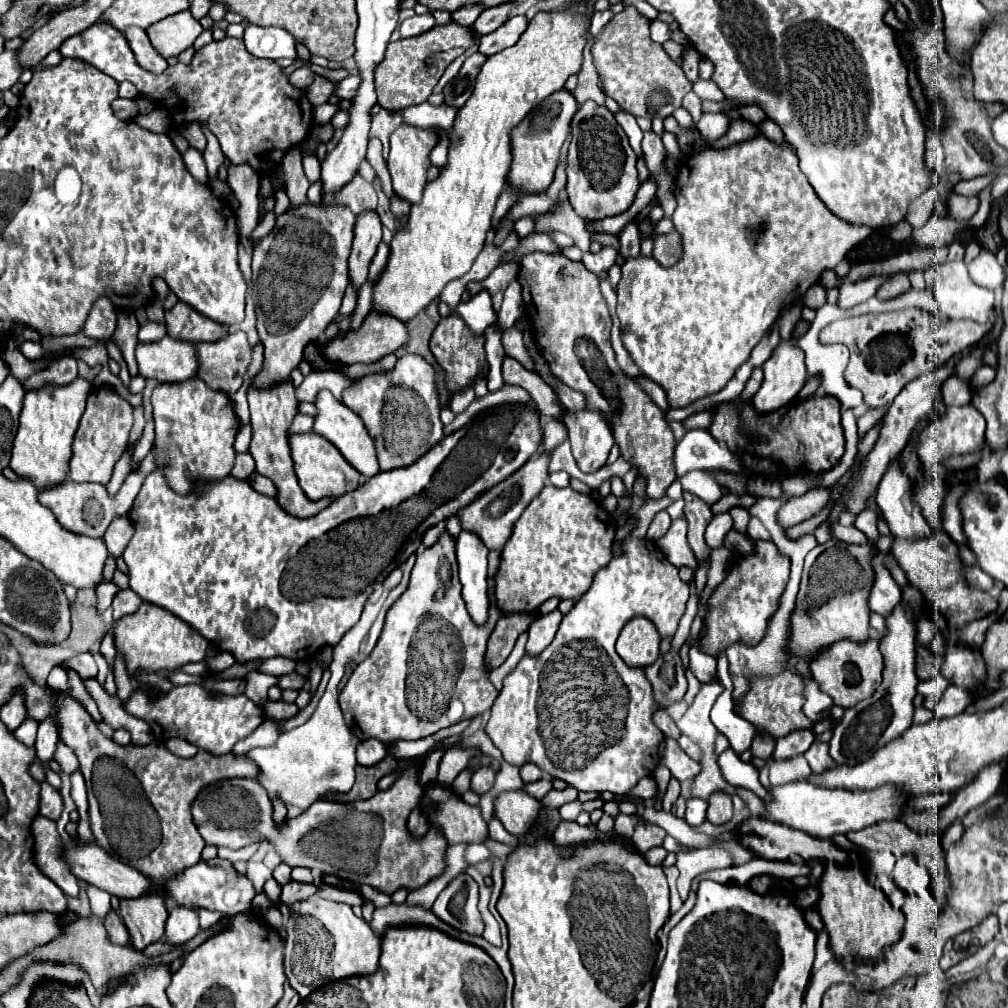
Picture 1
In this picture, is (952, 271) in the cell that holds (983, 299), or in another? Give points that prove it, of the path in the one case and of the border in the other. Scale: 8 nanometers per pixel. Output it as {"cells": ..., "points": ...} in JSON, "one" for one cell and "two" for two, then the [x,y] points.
{"cells":"one","points":[[966,289]]}

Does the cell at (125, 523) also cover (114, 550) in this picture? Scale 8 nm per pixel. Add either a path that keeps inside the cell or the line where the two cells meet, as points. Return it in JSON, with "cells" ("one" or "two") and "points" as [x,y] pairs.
{"cells":"one","points":[[117,537]]}

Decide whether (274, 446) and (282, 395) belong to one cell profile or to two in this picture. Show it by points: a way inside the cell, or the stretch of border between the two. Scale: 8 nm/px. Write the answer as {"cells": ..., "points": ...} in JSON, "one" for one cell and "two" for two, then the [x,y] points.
{"cells":"one","points":[[276,447],[282,407]]}

